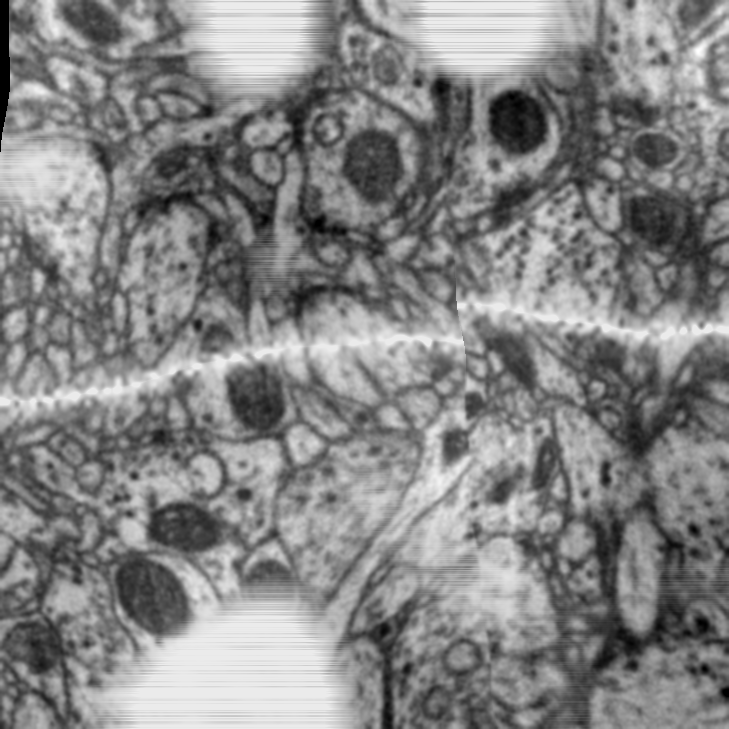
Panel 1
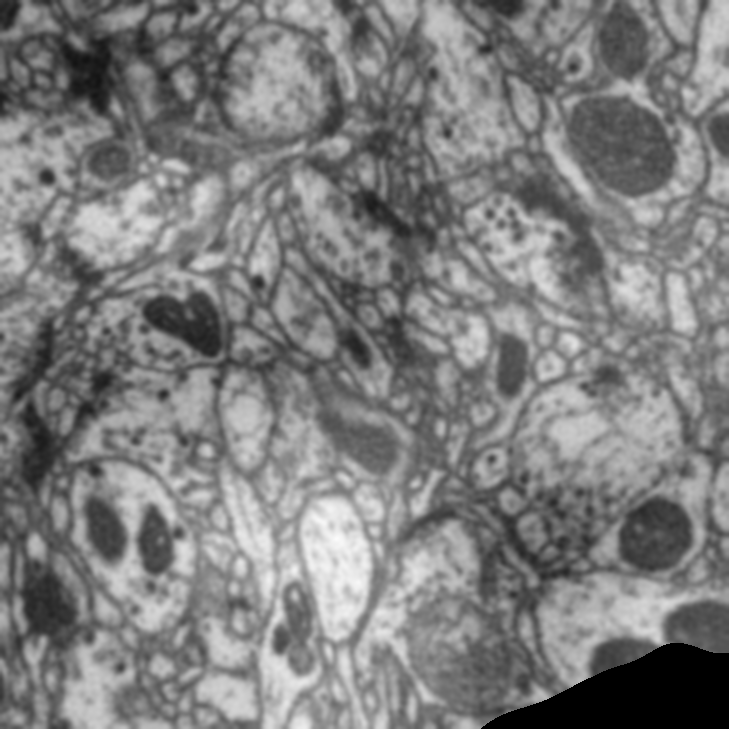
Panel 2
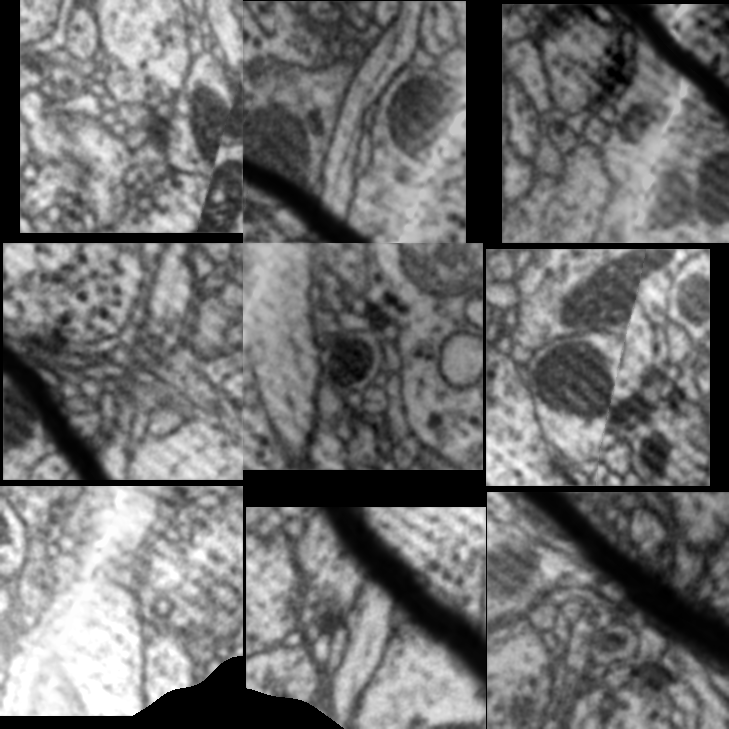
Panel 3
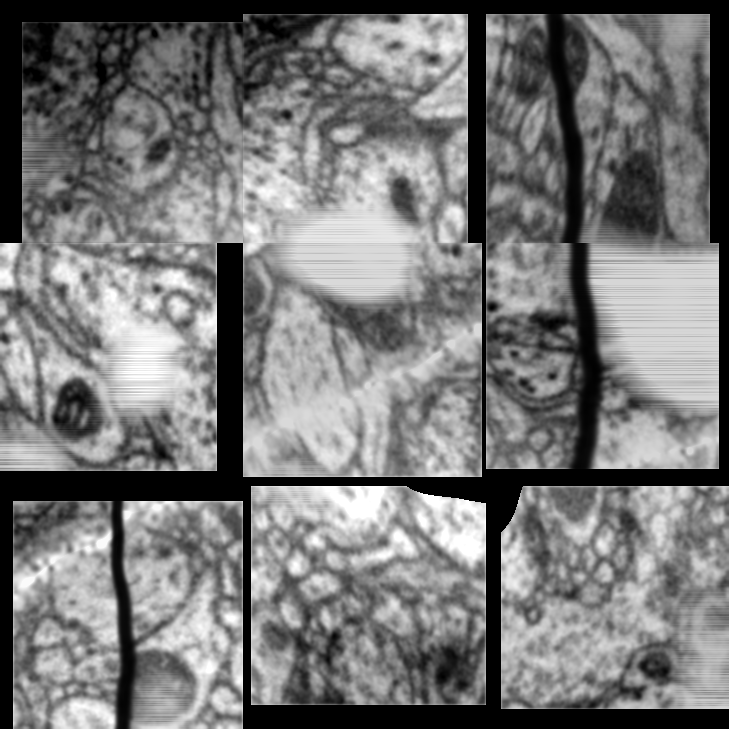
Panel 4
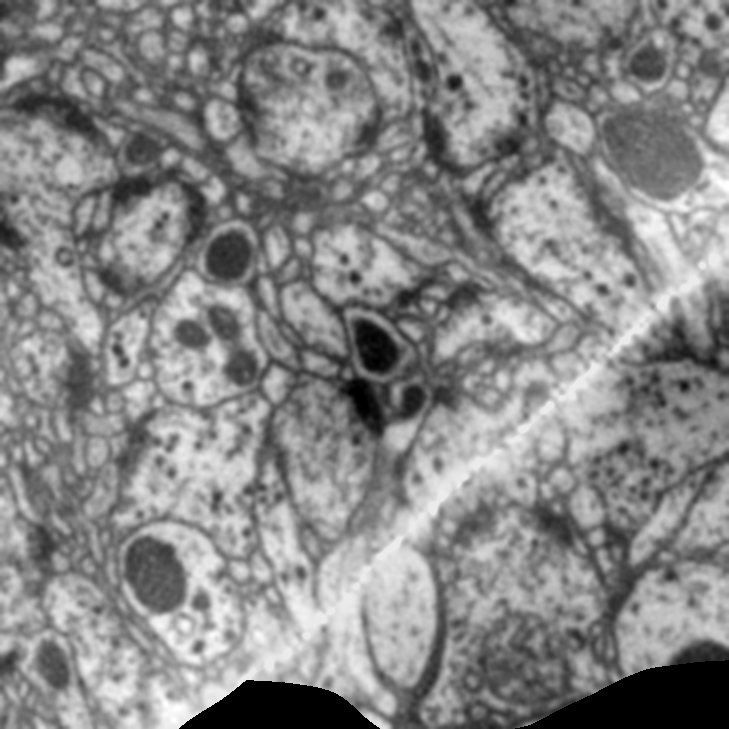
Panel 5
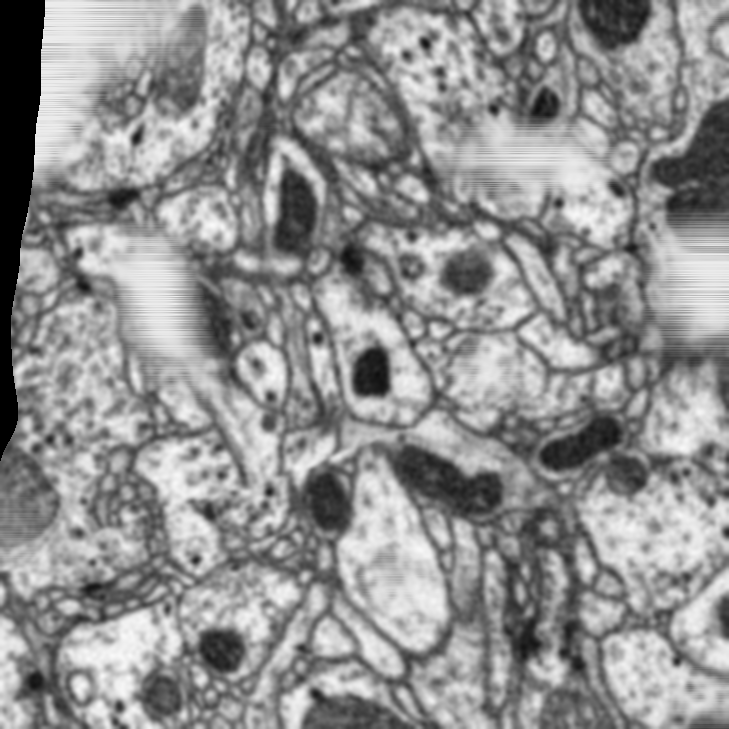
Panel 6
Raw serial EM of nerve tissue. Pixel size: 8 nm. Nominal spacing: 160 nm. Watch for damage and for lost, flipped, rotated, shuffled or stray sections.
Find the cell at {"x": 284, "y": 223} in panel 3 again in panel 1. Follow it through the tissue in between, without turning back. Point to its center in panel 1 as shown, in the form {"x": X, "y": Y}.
{"x": 322, "y": 245}

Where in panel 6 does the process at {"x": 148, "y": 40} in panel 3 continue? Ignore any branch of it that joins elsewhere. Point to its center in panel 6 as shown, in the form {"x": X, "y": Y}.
{"x": 204, "y": 218}

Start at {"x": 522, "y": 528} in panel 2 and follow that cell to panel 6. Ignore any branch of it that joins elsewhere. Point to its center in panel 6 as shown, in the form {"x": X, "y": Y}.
{"x": 596, "y": 615}

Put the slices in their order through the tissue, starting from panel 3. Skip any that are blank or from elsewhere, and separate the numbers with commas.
3, 1, 5, 2, 4, 6

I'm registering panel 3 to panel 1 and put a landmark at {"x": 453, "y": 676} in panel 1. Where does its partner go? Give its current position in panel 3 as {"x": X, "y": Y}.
{"x": 214, "y": 618}

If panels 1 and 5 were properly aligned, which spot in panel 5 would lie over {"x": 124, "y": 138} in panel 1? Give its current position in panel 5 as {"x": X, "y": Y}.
{"x": 87, "y": 116}

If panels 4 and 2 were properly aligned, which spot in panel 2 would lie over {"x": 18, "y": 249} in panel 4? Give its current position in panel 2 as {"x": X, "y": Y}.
{"x": 246, "y": 204}

